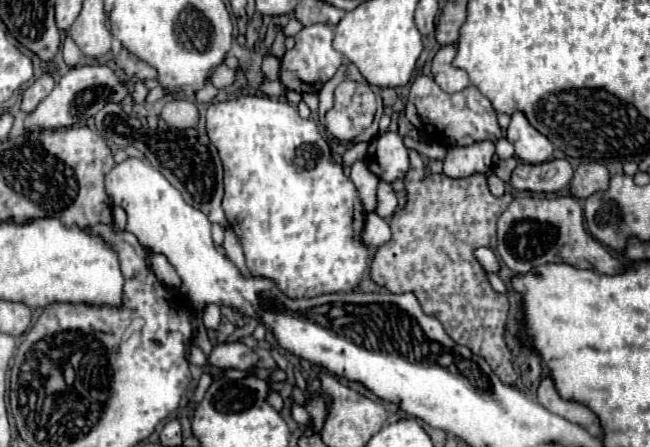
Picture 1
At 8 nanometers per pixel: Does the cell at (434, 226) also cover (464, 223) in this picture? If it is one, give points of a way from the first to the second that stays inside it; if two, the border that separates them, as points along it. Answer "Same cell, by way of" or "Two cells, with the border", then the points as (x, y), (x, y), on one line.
Same cell, by way of (451, 223)

